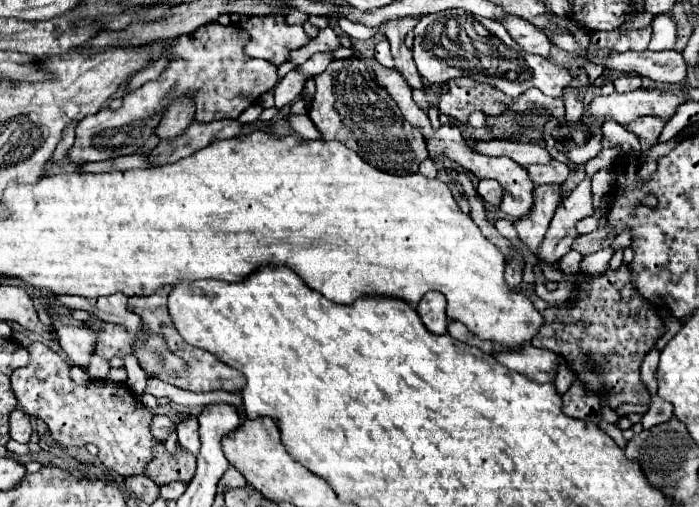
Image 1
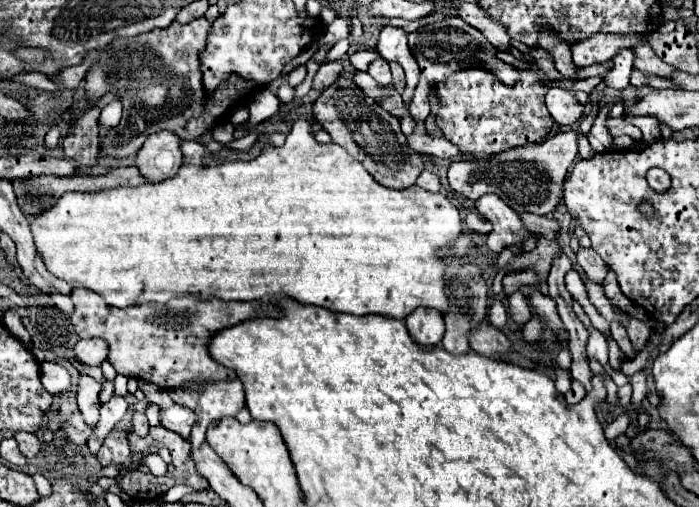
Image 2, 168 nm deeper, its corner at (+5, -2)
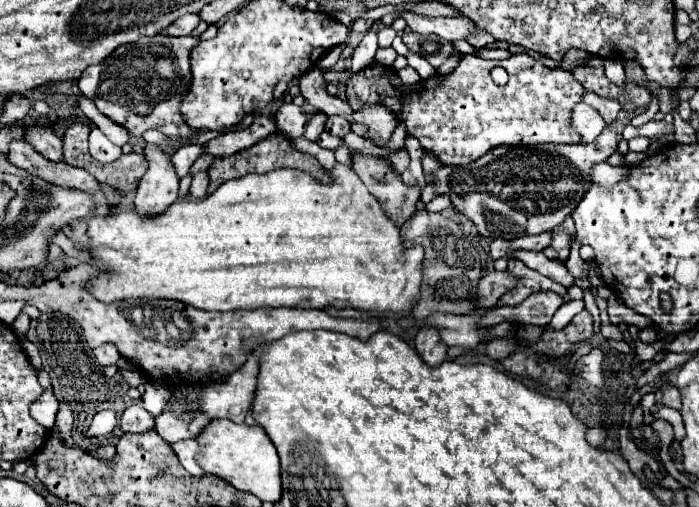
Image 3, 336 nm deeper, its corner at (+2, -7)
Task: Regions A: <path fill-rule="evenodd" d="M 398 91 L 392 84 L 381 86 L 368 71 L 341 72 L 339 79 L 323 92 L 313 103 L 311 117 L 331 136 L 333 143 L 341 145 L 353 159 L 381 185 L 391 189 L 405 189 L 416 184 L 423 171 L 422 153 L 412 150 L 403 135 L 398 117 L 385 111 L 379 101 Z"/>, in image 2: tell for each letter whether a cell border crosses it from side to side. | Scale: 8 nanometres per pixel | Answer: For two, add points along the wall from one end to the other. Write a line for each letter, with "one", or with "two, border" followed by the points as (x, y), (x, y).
A: two, border (355, 71), (352, 77), (355, 83), (378, 102)

